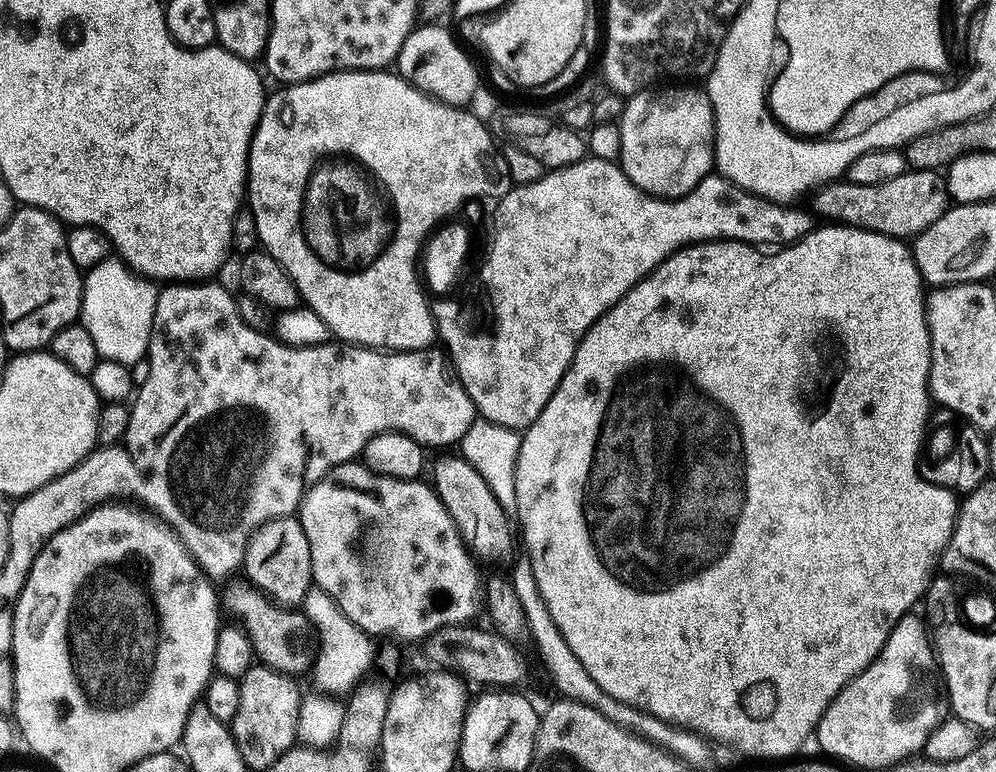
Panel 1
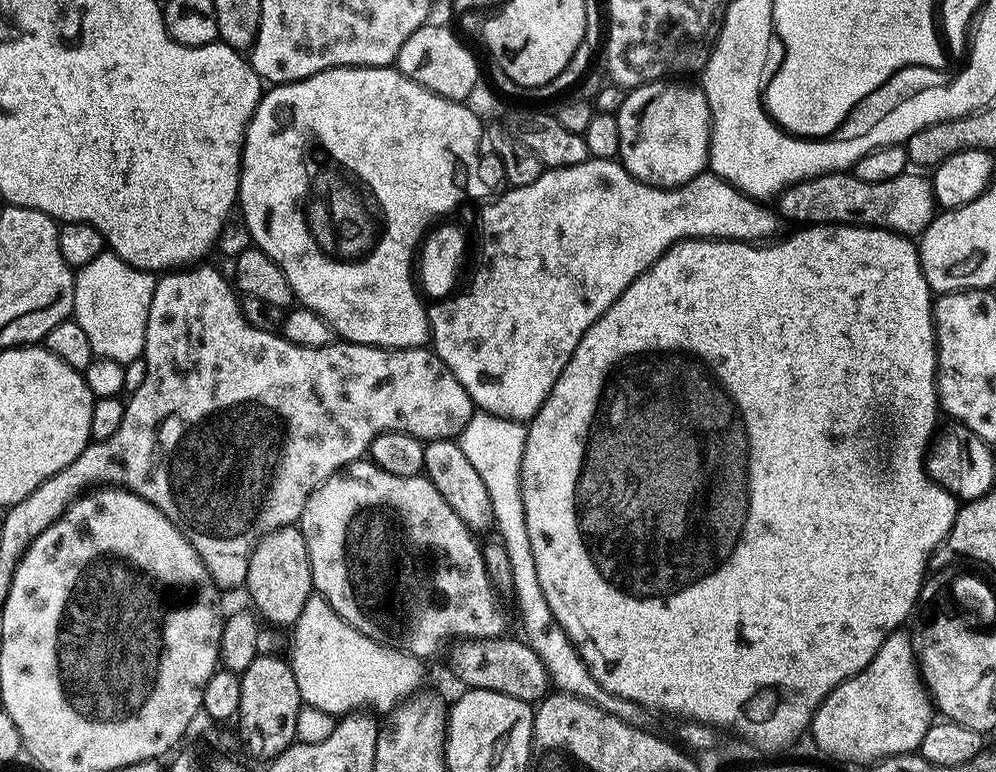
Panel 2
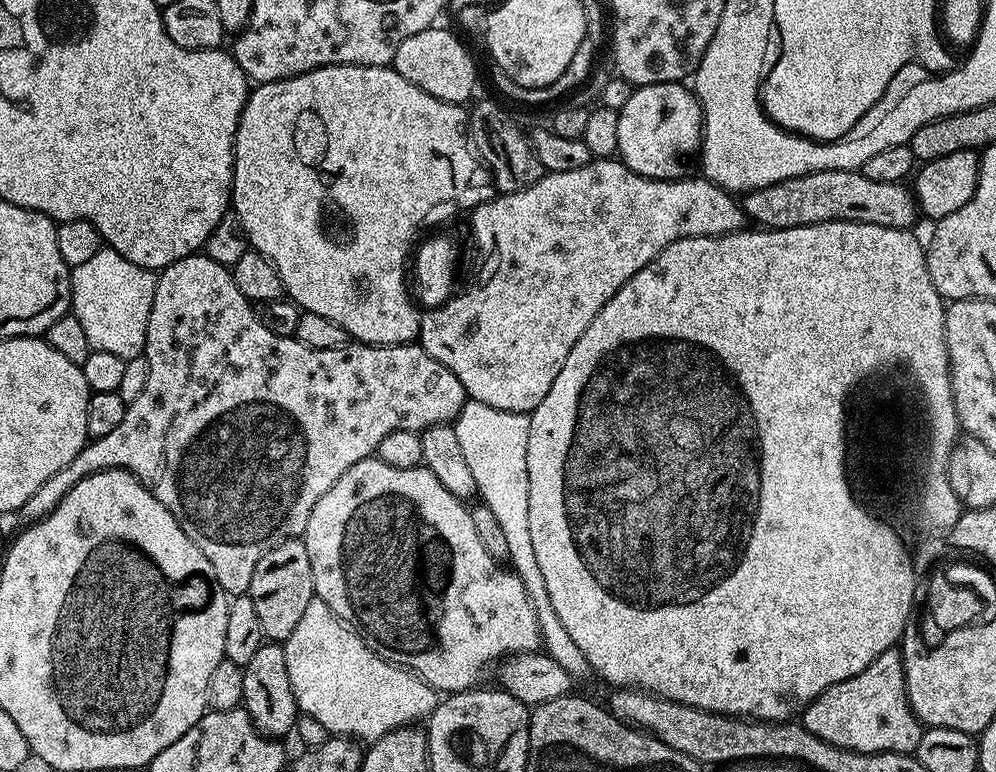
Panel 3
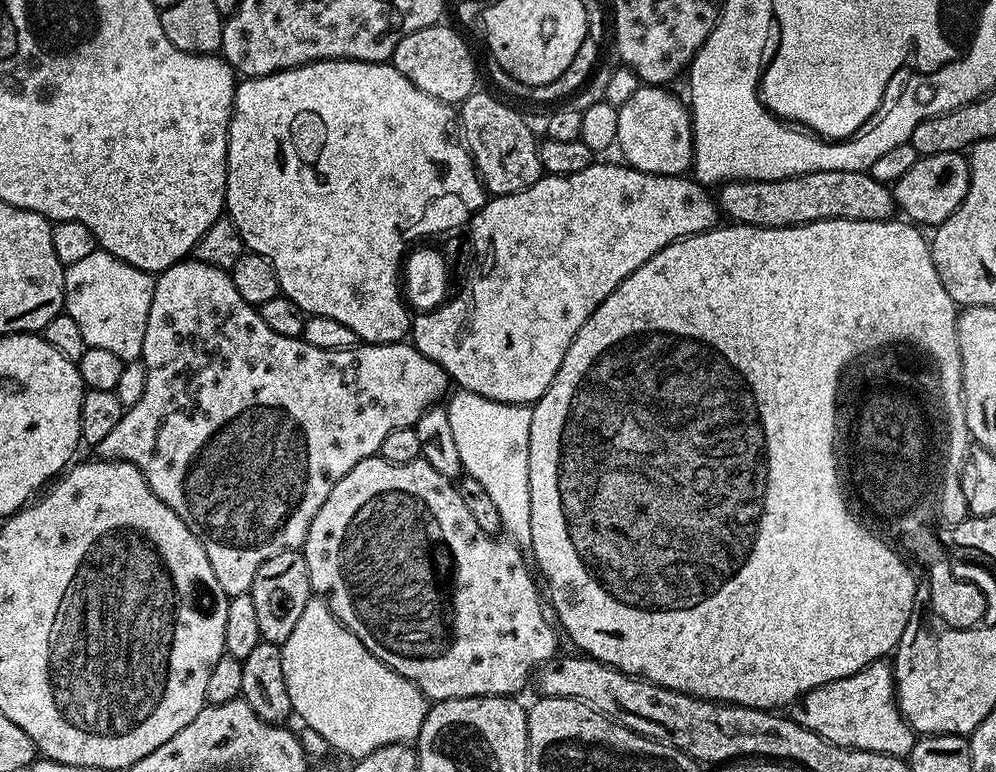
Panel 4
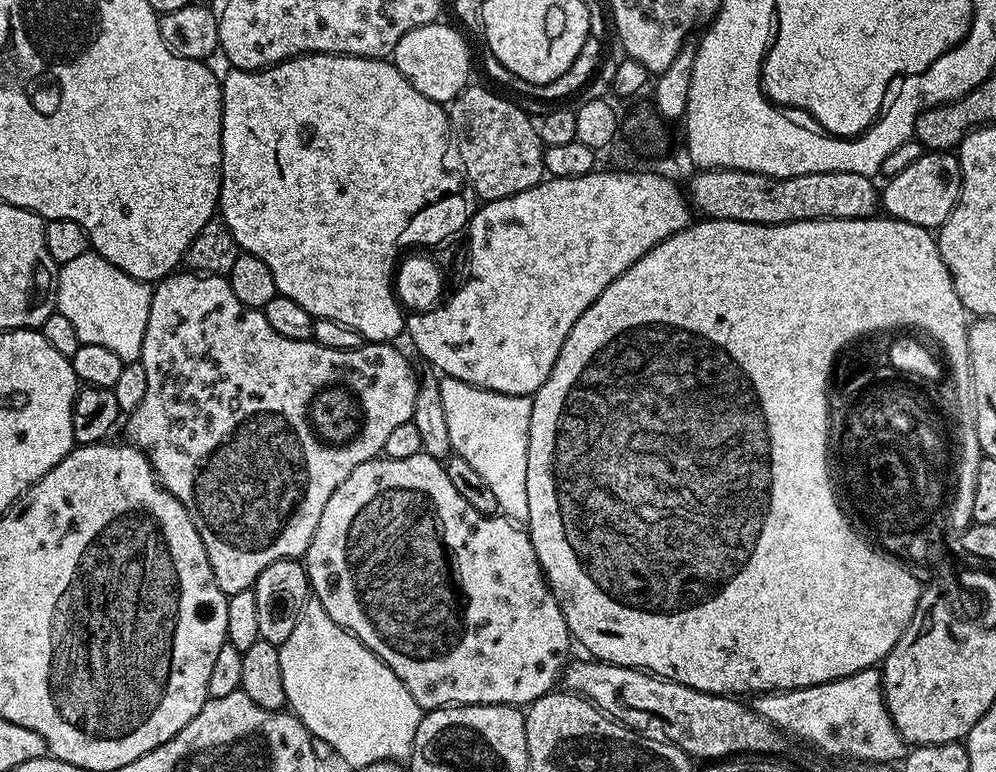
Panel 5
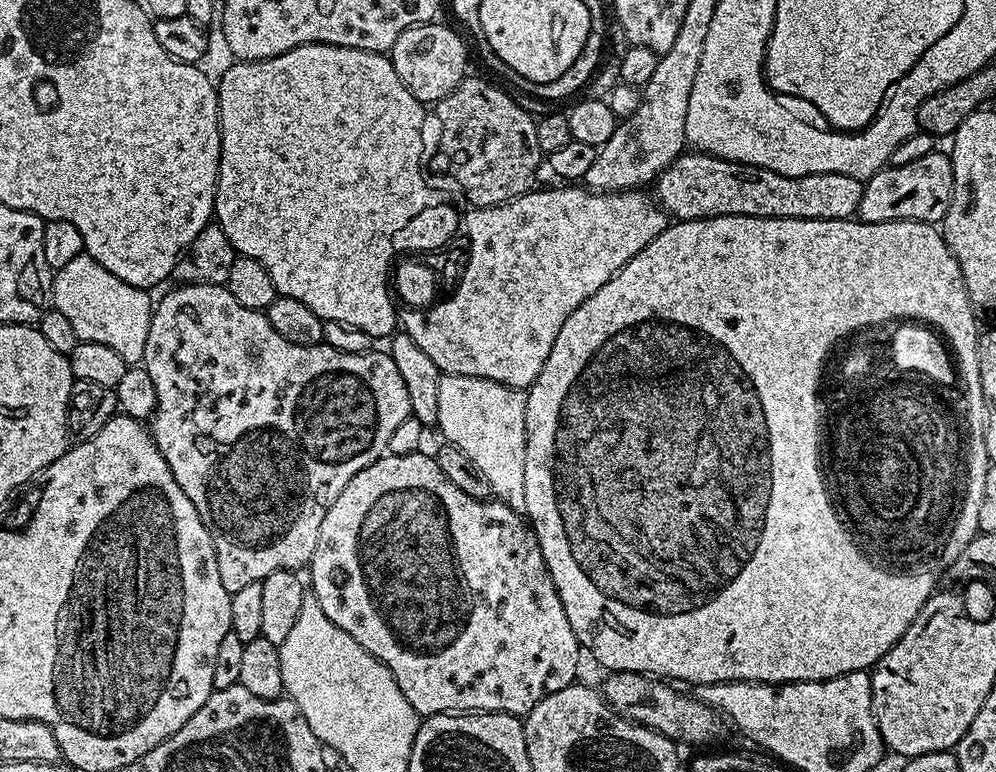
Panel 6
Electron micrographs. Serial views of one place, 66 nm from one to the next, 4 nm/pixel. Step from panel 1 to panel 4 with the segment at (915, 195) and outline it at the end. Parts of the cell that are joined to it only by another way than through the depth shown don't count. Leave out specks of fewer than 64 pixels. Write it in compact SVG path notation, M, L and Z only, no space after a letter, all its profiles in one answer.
M808 172L804 176L791 176L781 180L729 180L719 185L718 207L725 217L728 216L729 221L737 224L749 224L755 228L793 228L799 224L813 224L819 220L891 220L897 211L893 189L889 185L878 183L867 172Z

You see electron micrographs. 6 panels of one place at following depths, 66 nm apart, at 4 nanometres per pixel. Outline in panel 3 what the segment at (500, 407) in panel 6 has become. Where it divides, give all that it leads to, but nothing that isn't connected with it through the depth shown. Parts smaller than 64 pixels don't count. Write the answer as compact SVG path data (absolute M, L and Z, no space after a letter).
M469 399L456 417L454 427L458 434L458 443L462 445L462 455L470 466L470 474L474 474L479 499L495 515L507 539L507 563L518 574L518 578L522 578L526 596L534 606L543 651L572 677L589 675L586 654L582 654L581 648L574 643L574 638L570 638L566 626L562 626L562 618L558 618L558 614L554 612L542 569L538 567L538 557L534 555L534 541L530 538L530 482L526 470L526 446L530 438L528 416L523 412L498 410L494 406L486 406L486 402Z

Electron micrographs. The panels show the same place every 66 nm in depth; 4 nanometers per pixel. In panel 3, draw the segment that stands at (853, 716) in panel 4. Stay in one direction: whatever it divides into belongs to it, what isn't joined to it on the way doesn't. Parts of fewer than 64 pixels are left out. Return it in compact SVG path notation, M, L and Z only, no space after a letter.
M893 646L878 654L866 670L854 678L830 686L818 698L814 698L802 713L802 723L810 734L822 738L839 748L849 748L852 752L907 752L915 753L922 725L912 713L908 701L908 691L904 685L904 657L899 647Z

